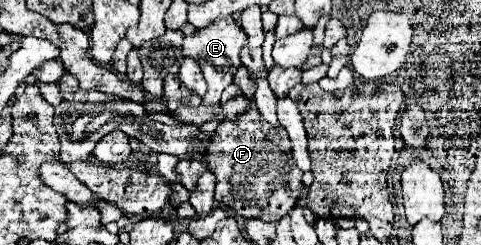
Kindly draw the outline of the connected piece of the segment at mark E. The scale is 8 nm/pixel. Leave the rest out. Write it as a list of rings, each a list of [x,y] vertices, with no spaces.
[[[218,16],[212,24],[206,28],[200,28],[196,34],[186,36],[182,42],[182,54],[188,58],[194,58],[204,74],[204,80],[208,82],[208,92],[202,98],[204,106],[214,106],[220,102],[220,94],[224,92],[226,86],[232,84],[232,74],[236,72],[236,66],[240,66],[240,48],[246,42],[246,34],[236,22],[234,16]]]

